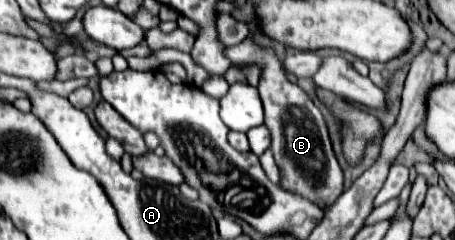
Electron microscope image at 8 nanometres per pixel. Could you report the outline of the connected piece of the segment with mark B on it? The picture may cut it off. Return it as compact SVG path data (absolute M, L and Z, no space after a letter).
M246 38L242 44L226 48L224 54L228 54L228 60L232 64L248 62L262 66L258 90L264 104L264 124L272 134L270 150L280 170L280 188L292 190L294 194L308 198L316 206L332 206L332 202L336 202L336 198L344 192L344 176L334 156L326 122L312 98L286 78L286 74L282 72L282 62L270 48L260 48L250 38Z

